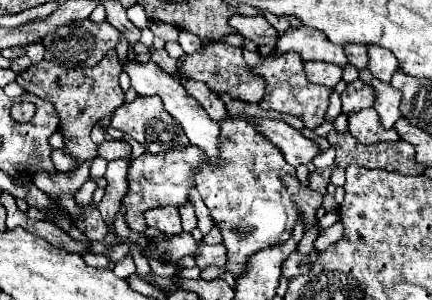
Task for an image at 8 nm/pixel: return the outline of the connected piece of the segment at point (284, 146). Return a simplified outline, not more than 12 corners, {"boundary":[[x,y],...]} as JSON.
{"boundary":[[248,120],[290,166],[308,164],[318,146],[282,120]]}

